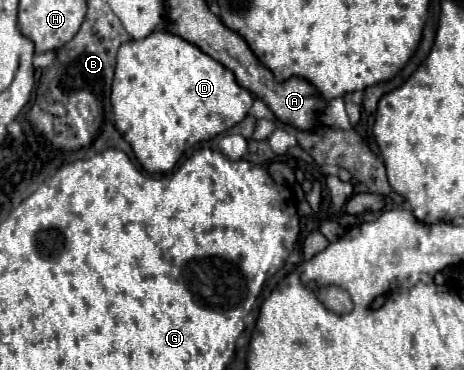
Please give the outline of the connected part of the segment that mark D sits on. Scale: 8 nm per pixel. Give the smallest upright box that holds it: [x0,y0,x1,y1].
[110,31,252,173]

